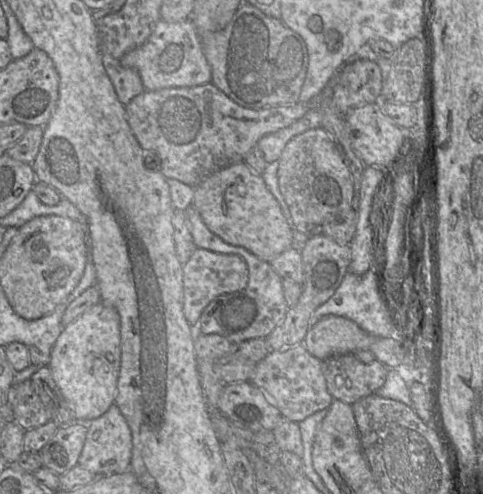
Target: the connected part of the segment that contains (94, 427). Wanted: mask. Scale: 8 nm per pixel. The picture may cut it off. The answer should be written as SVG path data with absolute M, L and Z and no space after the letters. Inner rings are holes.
M112 404L103 415L86 424L87 434L78 458L78 465L96 474L98 477L131 471L132 435L130 427L119 407Z

